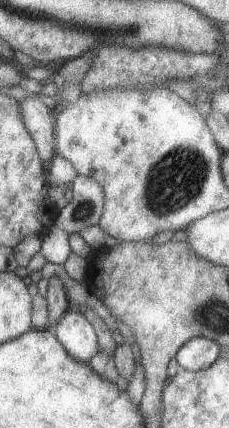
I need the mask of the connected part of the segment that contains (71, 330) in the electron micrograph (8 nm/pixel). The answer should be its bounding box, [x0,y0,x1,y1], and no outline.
[54,309,100,364]

